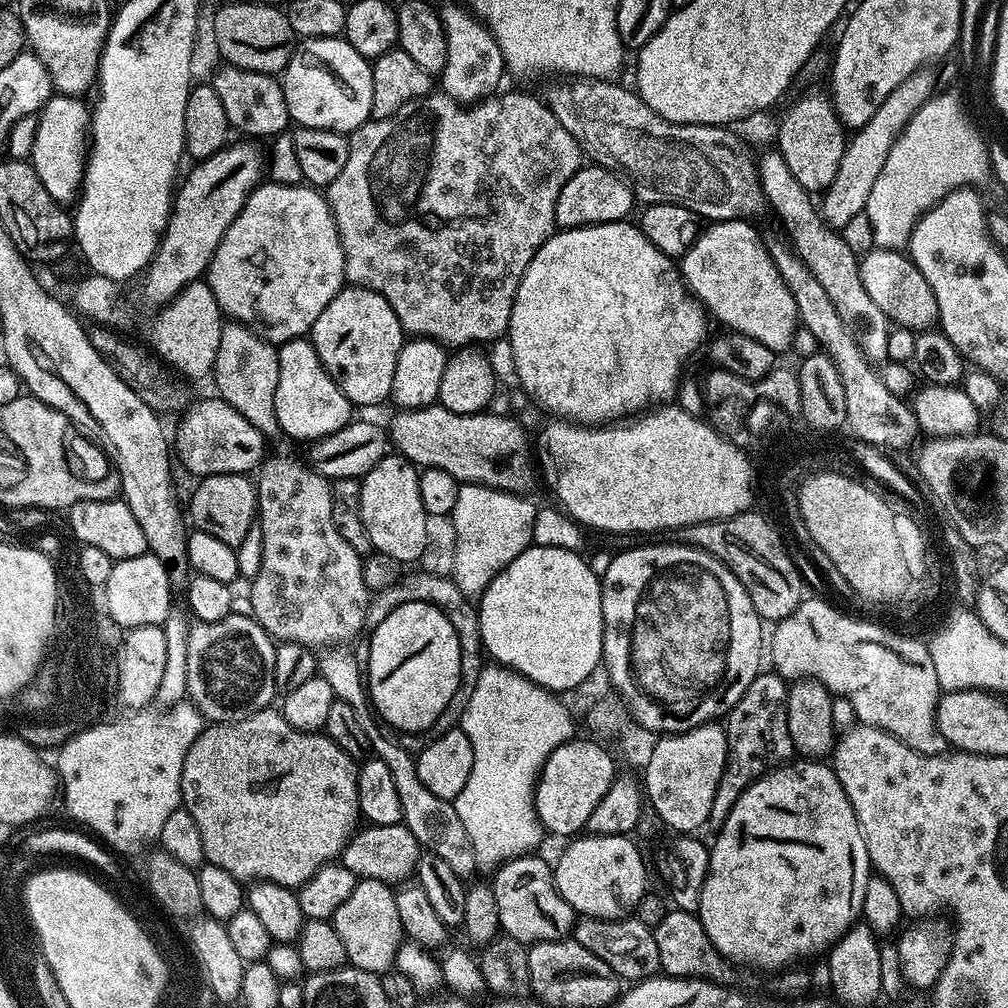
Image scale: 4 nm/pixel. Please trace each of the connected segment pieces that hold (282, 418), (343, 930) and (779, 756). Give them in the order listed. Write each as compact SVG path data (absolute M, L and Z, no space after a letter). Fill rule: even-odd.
M305 337L279 345L279 382L275 394L275 414L279 429L292 438L313 442L353 421L354 405L322 366L316 348Z
M357 879L350 896L336 910L331 924L345 947L347 963L353 968L383 974L395 965L403 928L394 906L395 891L383 880Z
M761 671L750 682L746 694L727 713L728 760L732 766L744 766L748 760L764 760L770 770L770 760L779 766L794 756L790 726L786 722L786 698L788 684L775 671Z

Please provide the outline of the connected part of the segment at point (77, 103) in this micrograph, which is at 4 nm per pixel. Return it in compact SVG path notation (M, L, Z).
M54 94L38 113L38 130L34 134L30 163L42 186L46 186L50 198L61 202L75 201L84 181L90 108L82 101L79 95Z

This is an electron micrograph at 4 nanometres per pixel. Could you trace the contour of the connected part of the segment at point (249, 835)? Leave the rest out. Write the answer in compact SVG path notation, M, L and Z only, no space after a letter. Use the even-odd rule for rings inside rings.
M269 706L260 712L243 716L241 720L221 720L205 726L198 734L198 738L194 738L190 750L186 750L186 762L182 762L180 799L184 809L194 818L194 822L198 822L198 830L202 834L202 850L207 863L230 870L232 877L241 882L269 880L296 890L301 884L305 884L322 865L335 861L341 855L345 844L357 827L356 820L361 819L356 782L358 764L323 731L303 732L298 730L290 722L286 722L283 711L276 709L275 712L274 709L275 707Z

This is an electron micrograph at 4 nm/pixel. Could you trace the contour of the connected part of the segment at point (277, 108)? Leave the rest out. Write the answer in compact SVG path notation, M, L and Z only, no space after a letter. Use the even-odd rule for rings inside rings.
M220 66L216 77L211 77L210 83L214 86L214 90L218 90L218 98L222 98L226 118L235 131L237 128L248 136L275 138L289 127L290 117L284 97L284 85L275 75Z

